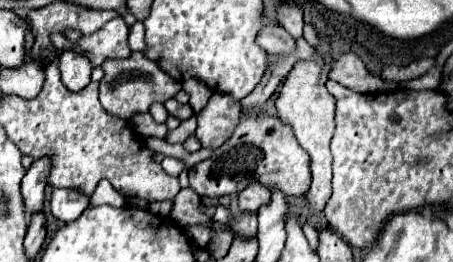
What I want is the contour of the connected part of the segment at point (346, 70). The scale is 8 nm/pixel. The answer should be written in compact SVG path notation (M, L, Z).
M348 52L342 54L338 60L332 62L332 72L330 72L330 80L340 82L346 88L352 88L356 92L380 92L380 90L396 90L398 84L392 82L382 82L380 78L372 76L366 66L362 64L362 60Z

